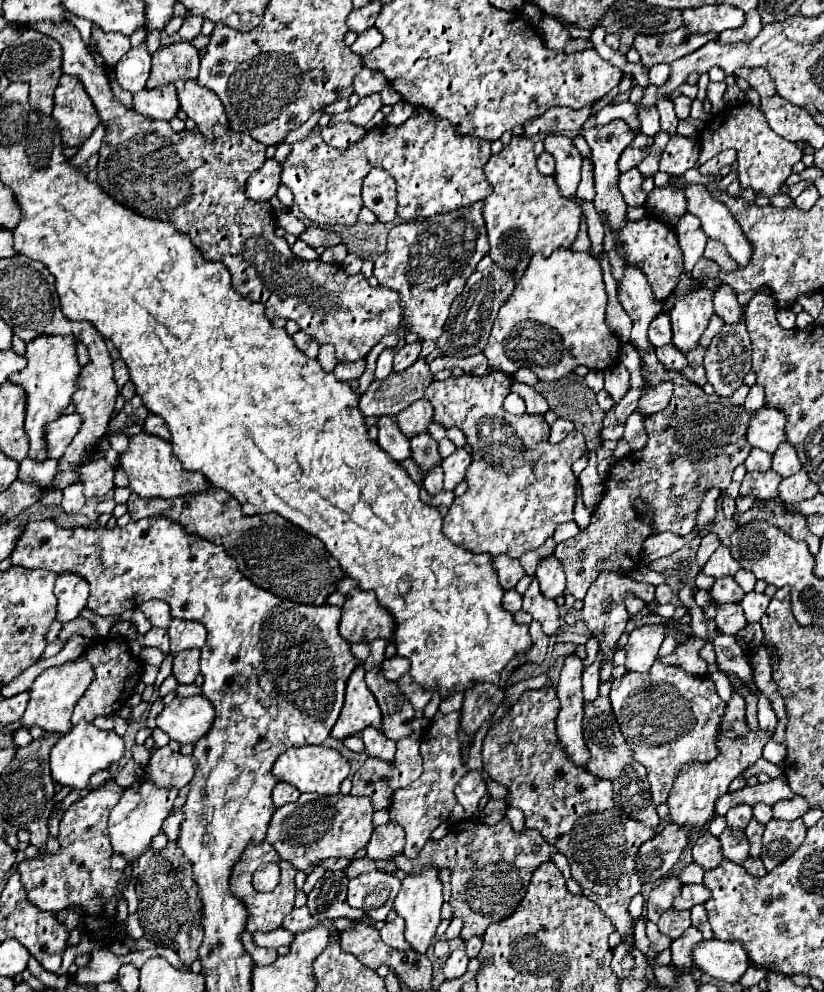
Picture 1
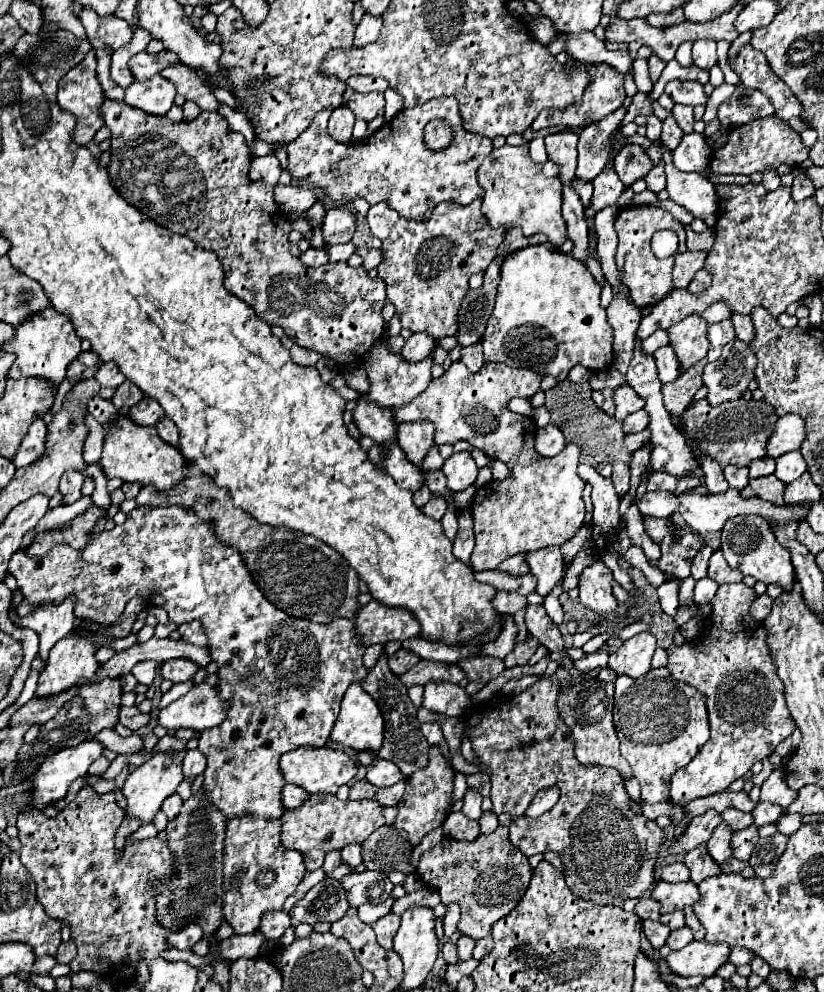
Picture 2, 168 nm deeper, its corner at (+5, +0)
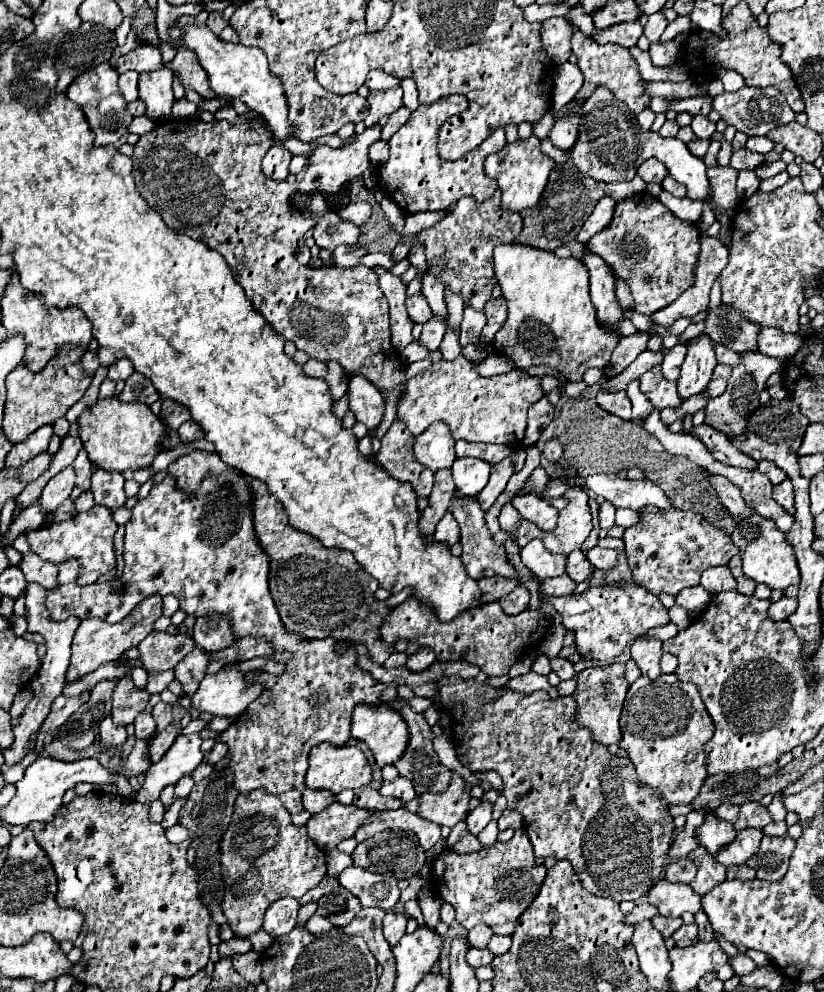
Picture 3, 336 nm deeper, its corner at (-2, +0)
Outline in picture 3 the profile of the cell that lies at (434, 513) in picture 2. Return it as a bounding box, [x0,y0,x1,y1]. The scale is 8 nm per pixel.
[434,512,460,546]

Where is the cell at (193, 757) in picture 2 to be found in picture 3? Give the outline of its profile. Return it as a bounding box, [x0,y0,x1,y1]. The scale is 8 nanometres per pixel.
[204,740,228,764]

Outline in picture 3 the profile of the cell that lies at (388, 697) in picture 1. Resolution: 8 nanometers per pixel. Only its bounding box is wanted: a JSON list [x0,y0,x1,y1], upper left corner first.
[384,684,452,794]

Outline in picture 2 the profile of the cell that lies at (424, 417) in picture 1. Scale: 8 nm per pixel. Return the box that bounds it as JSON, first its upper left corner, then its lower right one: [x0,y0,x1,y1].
[397,420,433,464]

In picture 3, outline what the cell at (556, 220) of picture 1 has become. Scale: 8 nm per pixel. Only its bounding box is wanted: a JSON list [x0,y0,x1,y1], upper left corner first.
[484,134,554,212]

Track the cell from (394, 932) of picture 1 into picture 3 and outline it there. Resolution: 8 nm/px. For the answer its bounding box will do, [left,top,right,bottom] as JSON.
[384,912,408,946]

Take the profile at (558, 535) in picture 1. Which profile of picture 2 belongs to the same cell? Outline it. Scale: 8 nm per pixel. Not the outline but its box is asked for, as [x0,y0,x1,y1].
[527,546,565,596]

